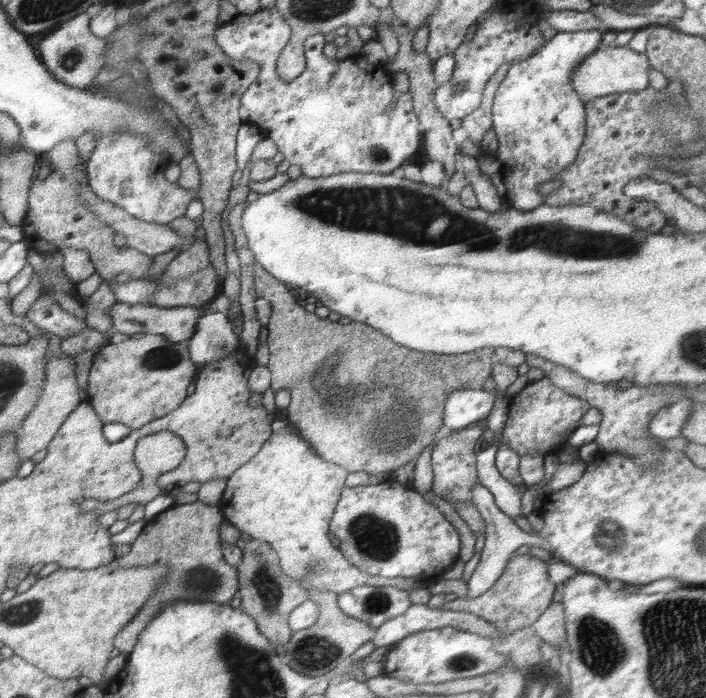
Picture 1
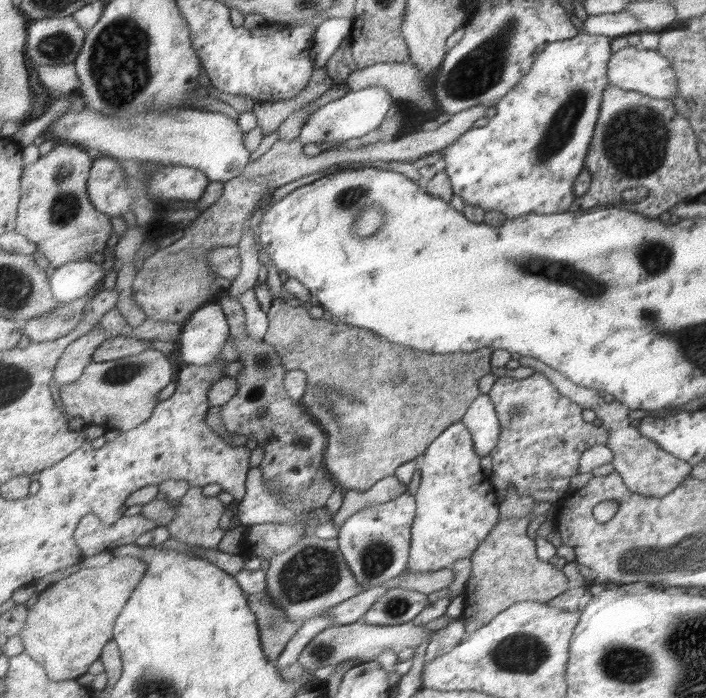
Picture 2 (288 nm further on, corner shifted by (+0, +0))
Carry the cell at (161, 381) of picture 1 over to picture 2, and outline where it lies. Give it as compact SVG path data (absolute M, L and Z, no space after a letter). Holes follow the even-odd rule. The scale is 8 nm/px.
M141 350L141 354L133 354L127 358L111 360L111 362L93 362L87 366L85 374L81 376L81 382L75 382L73 386L61 388L61 400L65 404L67 416L81 416L87 426L101 426L105 430L117 430L117 432L131 432L145 422L149 422L155 416L155 410L159 408L159 392L167 388L173 382L175 376L175 364L169 358L169 352L161 350Z

